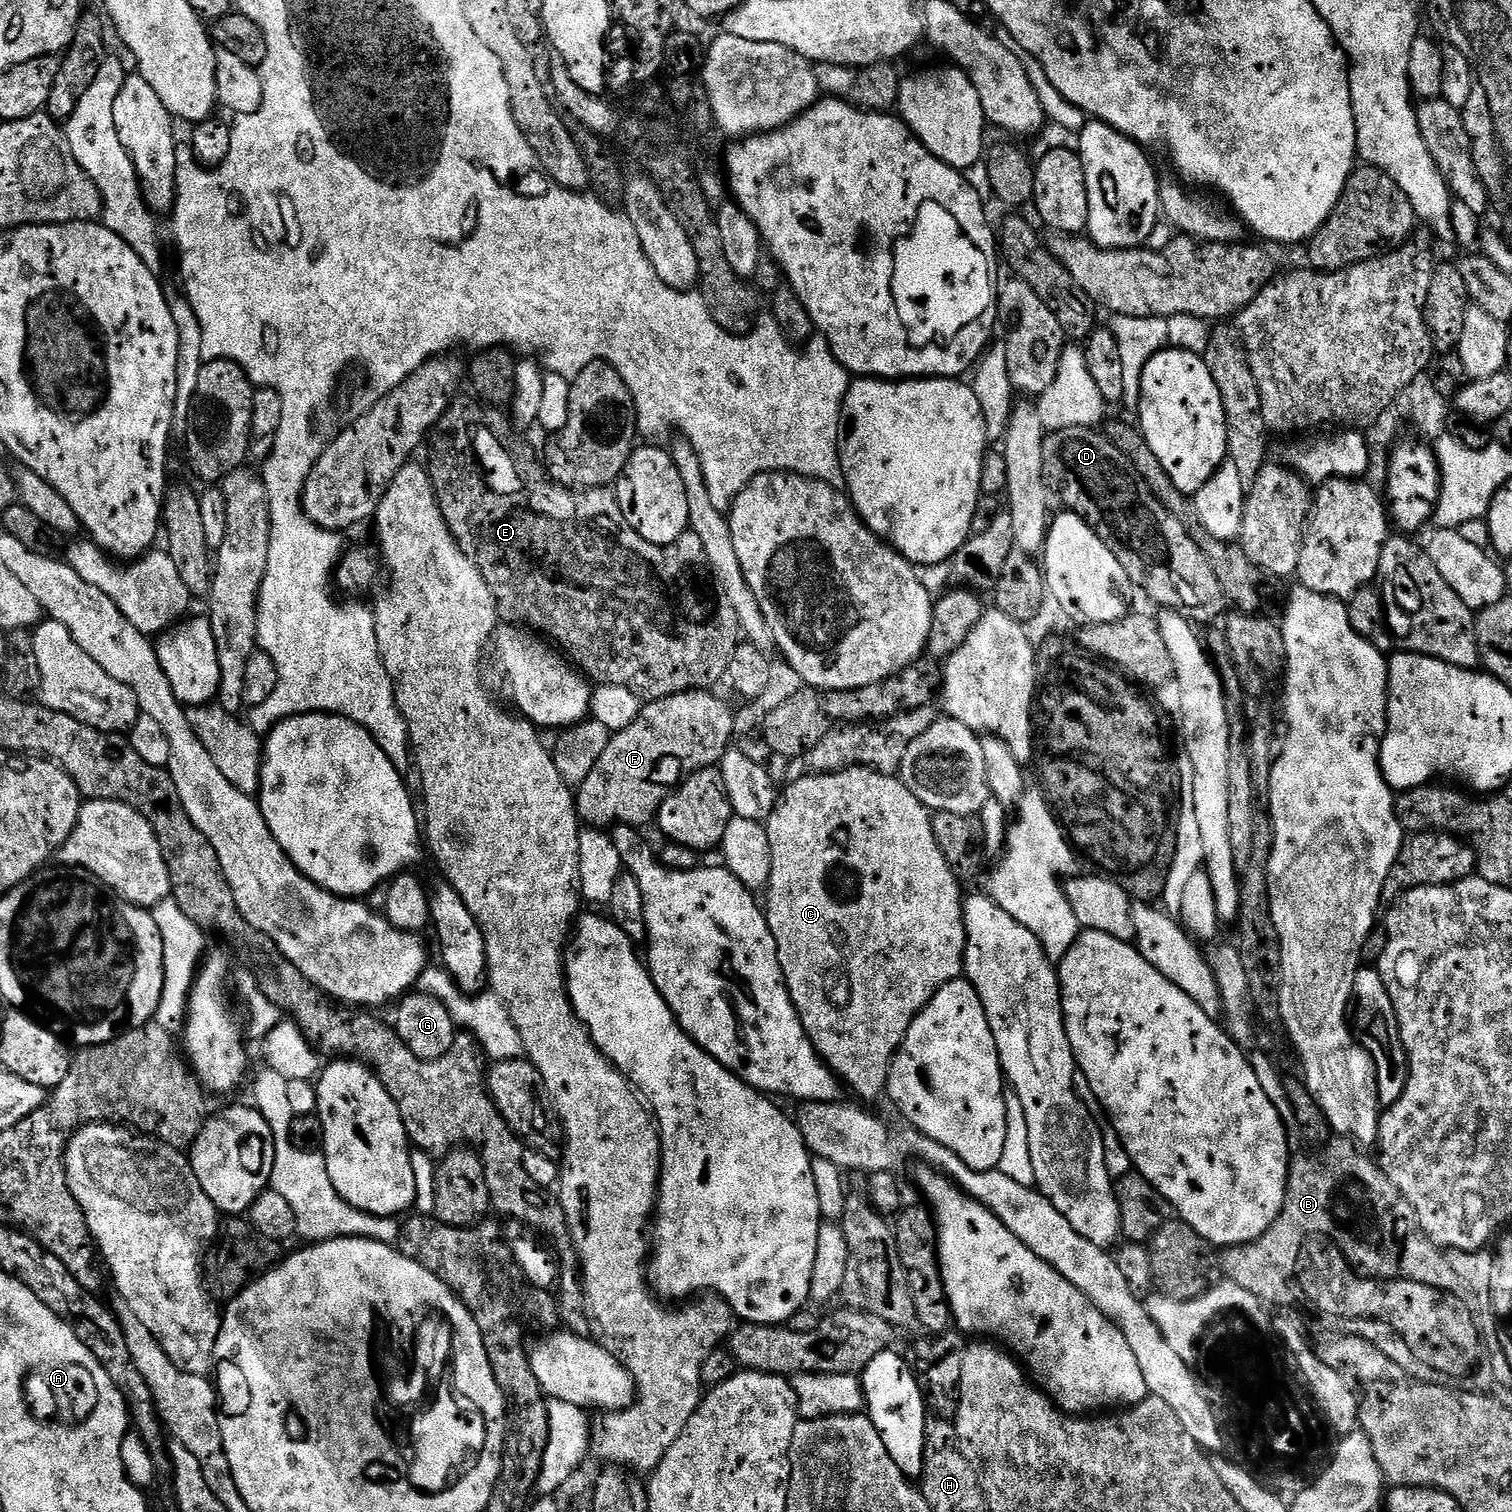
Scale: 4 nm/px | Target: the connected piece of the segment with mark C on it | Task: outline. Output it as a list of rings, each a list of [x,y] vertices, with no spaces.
[[[843,768],[840,772],[822,772],[819,774],[805,774],[801,780],[791,781],[787,785],[789,788],[783,789],[782,795],[776,801],[776,809],[769,814],[766,821],[768,837],[770,838],[770,854],[772,855],[772,870],[770,882],[766,889],[768,895],[768,904],[766,903],[766,915],[768,925],[774,934],[774,942],[778,946],[778,962],[782,966],[782,974],[786,986],[790,990],[790,998],[794,1002],[794,1006],[800,1011],[800,1021],[806,1030],[806,1034],[812,1039],[812,1044],[816,1048],[816,1053],[820,1055],[820,1059],[836,1073],[837,1077],[845,1085],[848,1084],[861,1096],[864,1100],[876,1100],[879,1096],[885,1095],[888,1086],[888,1071],[892,1069],[892,1057],[900,1048],[900,1043],[906,1038],[906,1034],[910,1030],[910,1026],[914,1022],[914,1018],[921,1010],[928,1005],[930,998],[934,998],[934,994],[938,994],[938,990],[942,990],[942,986],[946,986],[946,982],[951,980],[959,980],[964,976],[964,951],[966,950],[966,922],[964,921],[964,902],[966,892],[963,892],[962,881],[954,874],[954,870],[946,862],[946,858],[942,854],[942,846],[938,846],[938,838],[934,838],[934,826],[932,825],[933,813],[925,804],[920,802],[904,785],[903,780],[895,775],[886,772],[877,772],[874,768]]]

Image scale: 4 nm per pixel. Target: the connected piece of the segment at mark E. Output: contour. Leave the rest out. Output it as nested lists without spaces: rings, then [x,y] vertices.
[[[464,400],[461,404],[460,401],[453,403],[452,407],[444,413],[438,430],[431,433],[432,457],[426,460],[426,464],[436,501],[442,510],[445,522],[448,523],[448,529],[452,531],[452,537],[456,539],[466,558],[470,558],[470,562],[478,566],[482,578],[486,578],[496,599],[497,613],[501,617],[512,615],[513,625],[523,626],[537,634],[543,634],[553,645],[562,649],[563,655],[589,681],[597,685],[626,686],[626,690],[630,690],[644,702],[670,698],[674,694],[683,692],[708,690],[716,686],[712,684],[718,683],[719,680],[723,681],[728,675],[728,667],[734,658],[736,648],[742,642],[742,633],[738,614],[734,614],[734,606],[718,587],[698,534],[690,530],[683,532],[678,539],[669,544],[646,542],[646,538],[642,538],[642,534],[638,534],[638,530],[634,530],[634,526],[626,522],[626,514],[622,514],[622,506],[618,506],[615,491],[611,487],[583,490],[563,488],[549,476],[545,461],[541,457],[539,460],[535,450],[515,432],[517,429],[511,419],[505,418],[501,422],[499,436],[498,433],[492,432],[491,426],[488,425],[483,412],[485,409],[479,403],[469,400]]]

